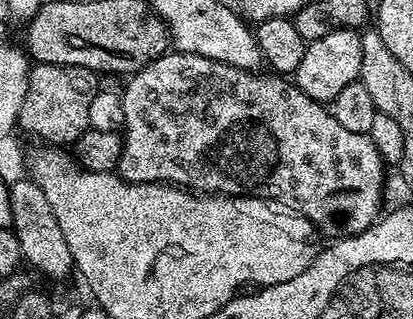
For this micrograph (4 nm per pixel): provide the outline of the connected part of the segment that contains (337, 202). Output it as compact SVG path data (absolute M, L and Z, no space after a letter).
M166 52L160 58L147 64L143 69L128 79L125 91L121 94L121 122L125 125L121 140L121 155L117 161L116 173L128 182L159 182L170 186L179 186L190 192L202 194L224 194L226 196L252 196L280 204L290 211L302 214L312 222L318 231L330 234L330 239L347 238L351 234L363 232L382 217L381 197L385 194L385 170L387 164L379 156L379 148L368 134L347 132L339 120L322 103L311 100L292 81L281 76L268 78L265 72L240 70L213 59L205 59L201 55Z

